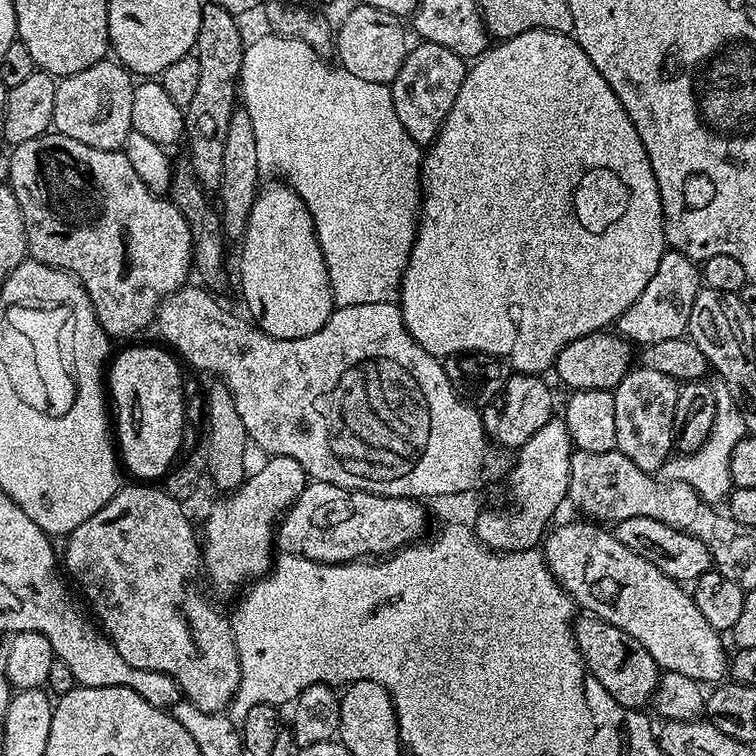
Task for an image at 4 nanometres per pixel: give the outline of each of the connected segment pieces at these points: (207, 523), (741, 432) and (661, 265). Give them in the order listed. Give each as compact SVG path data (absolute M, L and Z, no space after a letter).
M270 455L260 474L247 477L239 488L233 488L223 497L224 504L216 504L209 510L204 520L204 532L202 528L202 568L206 576L208 572L208 580L214 591L224 596L231 592L239 593L249 582L259 580L268 573L274 563L274 533L278 521L300 497L308 483L310 477L298 462L294 462L294 458Z
M718 378L711 385L715 392L715 420L714 426L711 427L711 434L707 436L706 442L699 450L669 457L664 464L662 474L667 480L682 481L690 485L704 501L718 504L731 492L733 483L730 474L730 458L737 442L747 435L747 428L740 408L733 402L733 396L730 390L727 390L726 384Z
M666 250L658 262L658 270L654 270L654 278L646 282L646 290L638 294L638 298L616 320L615 331L625 340L638 346L645 346L666 339L678 339L688 332L688 323L691 320L691 311L694 307L696 295L702 289L702 272L697 261L691 260L686 254L675 250Z

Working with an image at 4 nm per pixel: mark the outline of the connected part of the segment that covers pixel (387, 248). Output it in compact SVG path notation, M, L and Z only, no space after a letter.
M277 34L267 35L258 37L253 44L251 41L245 47L242 70L238 81L238 96L242 101L243 111L250 114L250 123L254 126L254 142L258 146L260 171L264 174L273 172L276 175L273 177L286 182L288 187L293 188L298 193L302 202L306 202L316 227L316 237L320 243L324 261L328 267L332 298L339 307L362 306L370 302L395 301L400 290L400 280L404 276L412 247L416 241L418 213L422 208L420 194L421 145L416 144L414 138L410 138L410 134L406 134L406 126L402 126L402 122L398 122L398 114L394 114L394 98L389 85L365 82L363 78L354 78L354 74L344 71L339 66L331 68L323 55L315 52L302 40Z

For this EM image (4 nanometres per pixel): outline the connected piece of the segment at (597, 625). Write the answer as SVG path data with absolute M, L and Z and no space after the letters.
M591 614L580 615L574 620L576 645L590 674L594 674L594 678L598 678L598 682L610 690L610 698L614 698L614 702L624 708L643 709L643 704L647 705L660 687L662 669L656 665L654 658L650 658L646 646L642 646L638 638L630 638L626 630L618 630L618 626Z

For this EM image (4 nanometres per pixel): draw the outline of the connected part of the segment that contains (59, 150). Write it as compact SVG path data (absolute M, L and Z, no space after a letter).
M49 130L38 138L30 138L30 142L22 142L11 149L12 157L8 160L8 176L6 183L14 190L14 198L18 198L18 206L22 206L22 218L26 218L26 234L28 235L28 251L31 259L41 260L52 268L60 268L64 272L70 272L80 285L86 290L90 302L94 306L94 314L109 337L136 336L147 324L151 325L156 319L156 311L160 303L176 292L179 288L189 283L188 272L193 271L192 262L192 231L186 222L186 218L173 204L171 199L165 198L159 192L152 192L146 182L138 176L134 166L130 164L130 158L124 150L94 150L94 146L82 146L82 142L74 142L74 138L66 138L62 133Z

